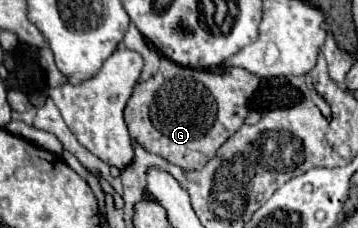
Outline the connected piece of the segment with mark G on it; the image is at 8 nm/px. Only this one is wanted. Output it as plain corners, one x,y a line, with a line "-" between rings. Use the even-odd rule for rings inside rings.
161,58
159,72
133,88
133,94
125,106
125,124
133,142
137,142
147,152
157,154
169,160
171,164
181,166
183,170
203,168
203,164
207,164
207,160
215,156
217,148
243,126
247,114
251,112
251,98
257,88
259,78
243,68
227,66
223,72
209,72
183,68
167,58

